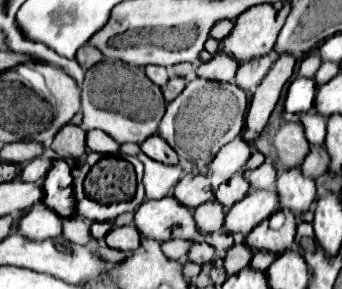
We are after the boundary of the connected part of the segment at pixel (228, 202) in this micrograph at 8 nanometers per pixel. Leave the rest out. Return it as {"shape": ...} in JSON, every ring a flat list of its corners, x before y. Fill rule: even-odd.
{"shape":[[234,175,228,183,222,183,216,191,216,199,224,205,224,207,232,207,236,201,240,201,246,193,248,193,248,181,244,179,244,175]]}

